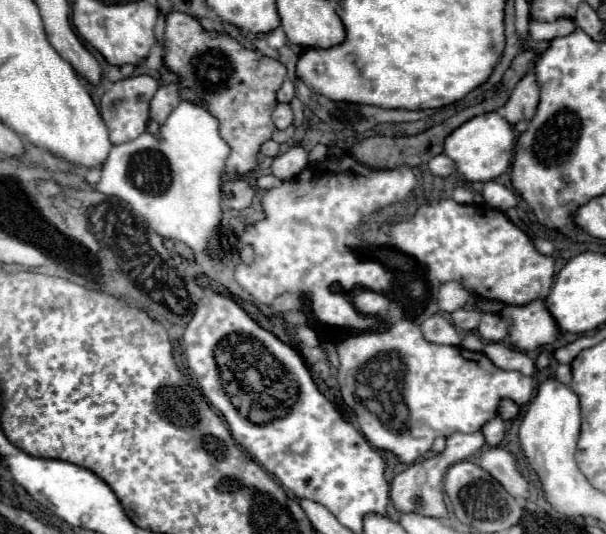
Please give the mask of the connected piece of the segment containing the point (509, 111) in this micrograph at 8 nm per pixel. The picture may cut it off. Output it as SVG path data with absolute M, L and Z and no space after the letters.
M527 73L513 89L513 93L511 93L509 101L503 105L501 113L511 125L515 125L517 121L531 121L537 105L539 105L537 77L535 77L535 73Z

